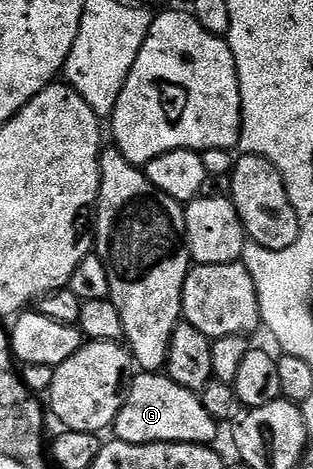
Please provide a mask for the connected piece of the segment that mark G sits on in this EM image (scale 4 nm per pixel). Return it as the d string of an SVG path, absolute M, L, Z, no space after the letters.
M165 373L134 374L123 401L123 409L119 409L119 417L113 422L111 431L120 442L143 445L144 443L204 443L212 444L217 435L218 420L207 413L201 404L198 392L183 389L183 385L175 385Z

